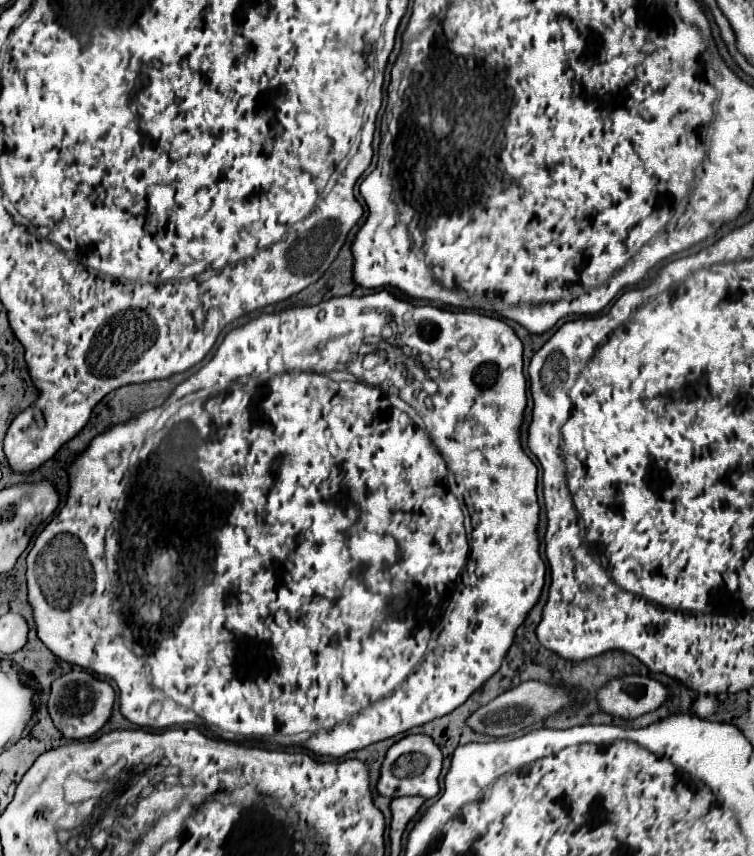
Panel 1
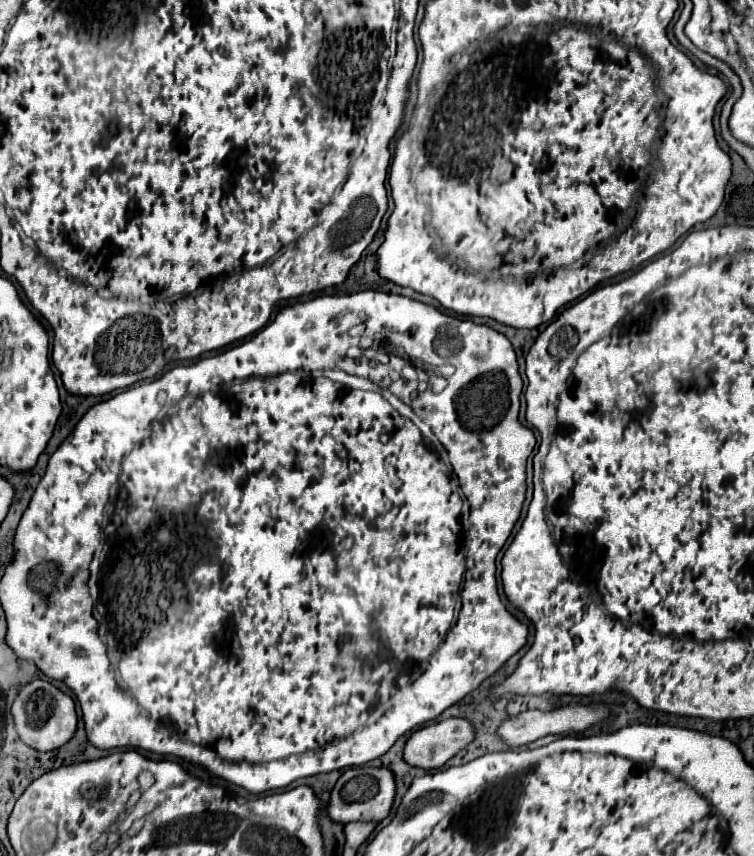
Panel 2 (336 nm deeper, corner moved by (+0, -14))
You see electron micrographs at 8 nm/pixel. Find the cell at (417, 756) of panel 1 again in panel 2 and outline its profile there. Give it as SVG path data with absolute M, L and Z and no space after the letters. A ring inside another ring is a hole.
M362 766L362 768L350 768L340 776L336 782L332 796L330 796L330 806L328 806L328 816L340 824L348 824L354 820L384 820L392 812L392 804L396 798L396 780L394 774L388 768L374 768L374 766Z

